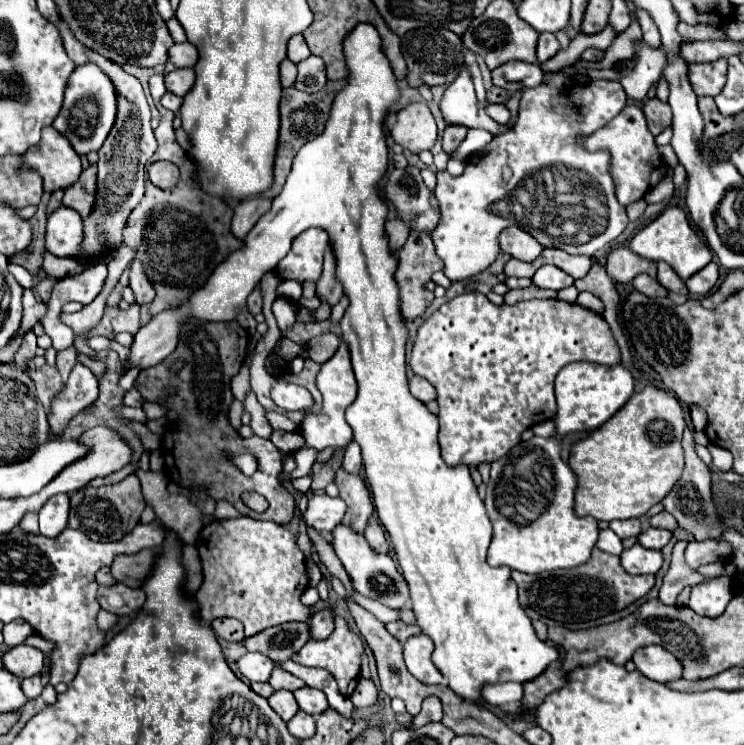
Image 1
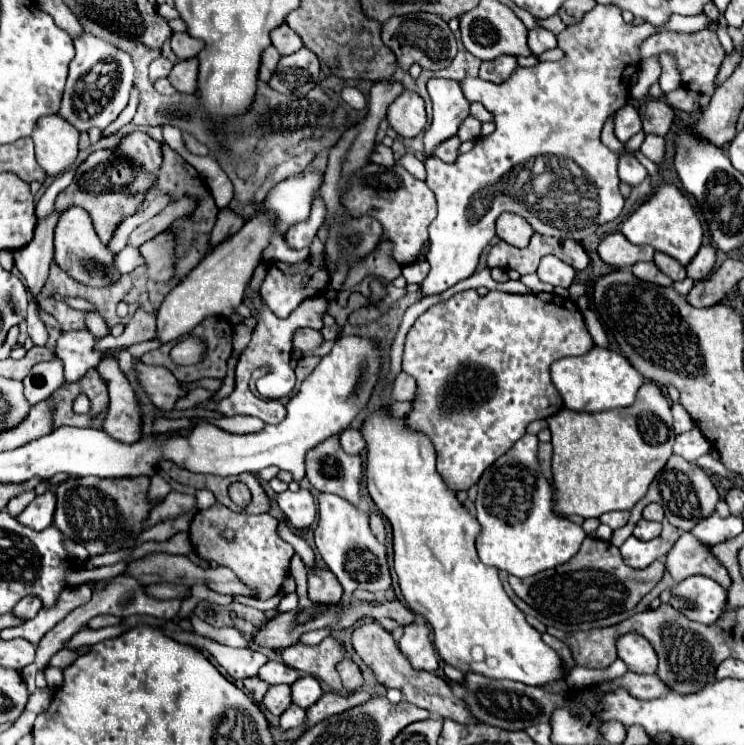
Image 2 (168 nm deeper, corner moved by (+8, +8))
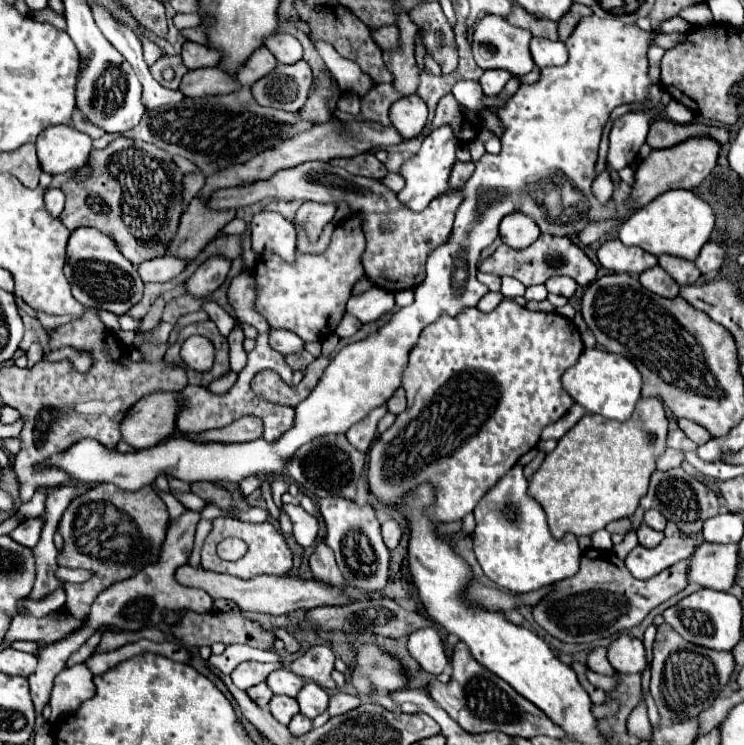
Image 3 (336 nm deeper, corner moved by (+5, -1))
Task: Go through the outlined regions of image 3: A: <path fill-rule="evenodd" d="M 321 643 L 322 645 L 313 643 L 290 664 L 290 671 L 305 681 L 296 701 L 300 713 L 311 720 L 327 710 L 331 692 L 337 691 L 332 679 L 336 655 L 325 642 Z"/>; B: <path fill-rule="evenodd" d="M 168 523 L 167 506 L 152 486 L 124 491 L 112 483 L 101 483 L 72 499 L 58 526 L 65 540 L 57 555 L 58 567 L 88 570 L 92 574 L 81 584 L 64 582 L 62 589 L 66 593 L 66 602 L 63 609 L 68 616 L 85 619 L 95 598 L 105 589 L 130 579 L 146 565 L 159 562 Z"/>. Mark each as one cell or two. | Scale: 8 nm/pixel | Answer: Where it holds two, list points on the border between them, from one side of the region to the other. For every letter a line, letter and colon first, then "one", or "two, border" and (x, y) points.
A: two, border (305, 681), (308, 679), (313, 680), (331, 691)
B: one

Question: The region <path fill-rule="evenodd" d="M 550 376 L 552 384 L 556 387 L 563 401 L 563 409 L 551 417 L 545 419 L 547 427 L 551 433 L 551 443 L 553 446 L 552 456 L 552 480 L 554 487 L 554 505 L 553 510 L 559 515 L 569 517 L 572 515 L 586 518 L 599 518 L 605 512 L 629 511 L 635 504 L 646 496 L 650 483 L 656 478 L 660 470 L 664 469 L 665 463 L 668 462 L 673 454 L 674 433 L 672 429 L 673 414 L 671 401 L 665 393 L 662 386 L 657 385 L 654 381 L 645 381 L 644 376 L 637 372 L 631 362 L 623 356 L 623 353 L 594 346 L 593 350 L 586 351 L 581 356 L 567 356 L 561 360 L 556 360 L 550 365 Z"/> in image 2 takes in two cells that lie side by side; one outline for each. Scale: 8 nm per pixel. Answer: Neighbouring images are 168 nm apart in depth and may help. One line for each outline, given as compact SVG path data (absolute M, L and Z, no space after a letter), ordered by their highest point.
M594 346L581 356L567 356L550 365L552 384L563 401L563 407L574 412L600 412L625 408L634 403L644 376L637 372L623 353Z
M645 381L641 384L636 394L635 401L632 405L625 408L616 408L611 410L603 410L600 412L574 412L573 410L567 410L563 407L562 410L555 415L545 419L547 422L547 427L551 433L551 443L553 446L553 456L552 456L552 480L554 487L554 505L553 510L559 515L565 515L569 517L572 515L581 516L583 519L586 518L599 518L605 512L613 511L629 511L635 504L646 496L648 493L650 483L656 478L656 475L660 470L664 469L665 463L668 462L670 456L673 454L673 442L674 433L672 429L673 425L673 414L671 409L671 401L665 393L662 386L657 385L654 381Z

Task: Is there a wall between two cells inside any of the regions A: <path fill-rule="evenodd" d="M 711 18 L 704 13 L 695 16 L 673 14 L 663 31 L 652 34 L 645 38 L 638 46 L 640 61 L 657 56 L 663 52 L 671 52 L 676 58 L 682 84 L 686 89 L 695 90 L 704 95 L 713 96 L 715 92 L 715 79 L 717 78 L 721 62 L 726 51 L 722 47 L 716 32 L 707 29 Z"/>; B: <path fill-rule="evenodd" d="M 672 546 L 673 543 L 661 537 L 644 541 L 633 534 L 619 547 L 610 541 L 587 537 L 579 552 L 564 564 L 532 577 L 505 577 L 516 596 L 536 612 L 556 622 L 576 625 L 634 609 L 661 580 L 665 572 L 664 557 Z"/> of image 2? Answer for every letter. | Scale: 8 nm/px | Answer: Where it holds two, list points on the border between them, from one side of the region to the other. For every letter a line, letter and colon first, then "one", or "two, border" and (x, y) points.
A: two, border (706, 29), (700, 29), (697, 32), (663, 31)
B: two, border (619, 547), (621, 559), (627, 565), (634, 568), (643, 568), (656, 559), (663, 558)

